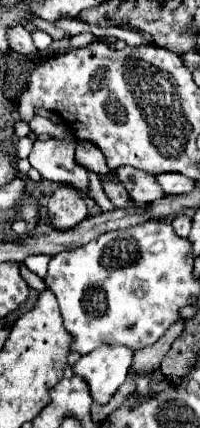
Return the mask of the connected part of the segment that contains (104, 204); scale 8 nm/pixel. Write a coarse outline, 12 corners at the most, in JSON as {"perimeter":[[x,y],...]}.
{"perimeter":[[89,173],[87,197],[101,207],[103,213],[113,211],[99,175]]}

